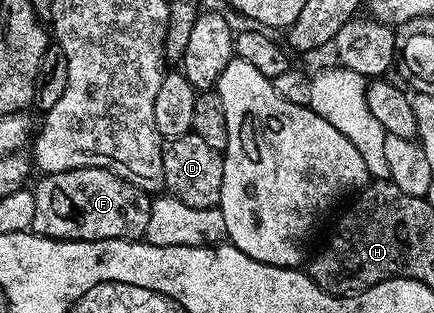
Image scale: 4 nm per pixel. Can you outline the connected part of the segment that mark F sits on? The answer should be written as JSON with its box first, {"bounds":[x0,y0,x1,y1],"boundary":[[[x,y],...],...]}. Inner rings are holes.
{"bounds":[32,167,151,243],"boundary":[[[81,167],[42,175],[39,180],[32,187],[33,234],[76,243],[95,243],[101,239],[138,241],[143,238],[148,227],[151,196],[116,173],[99,167]]]}

